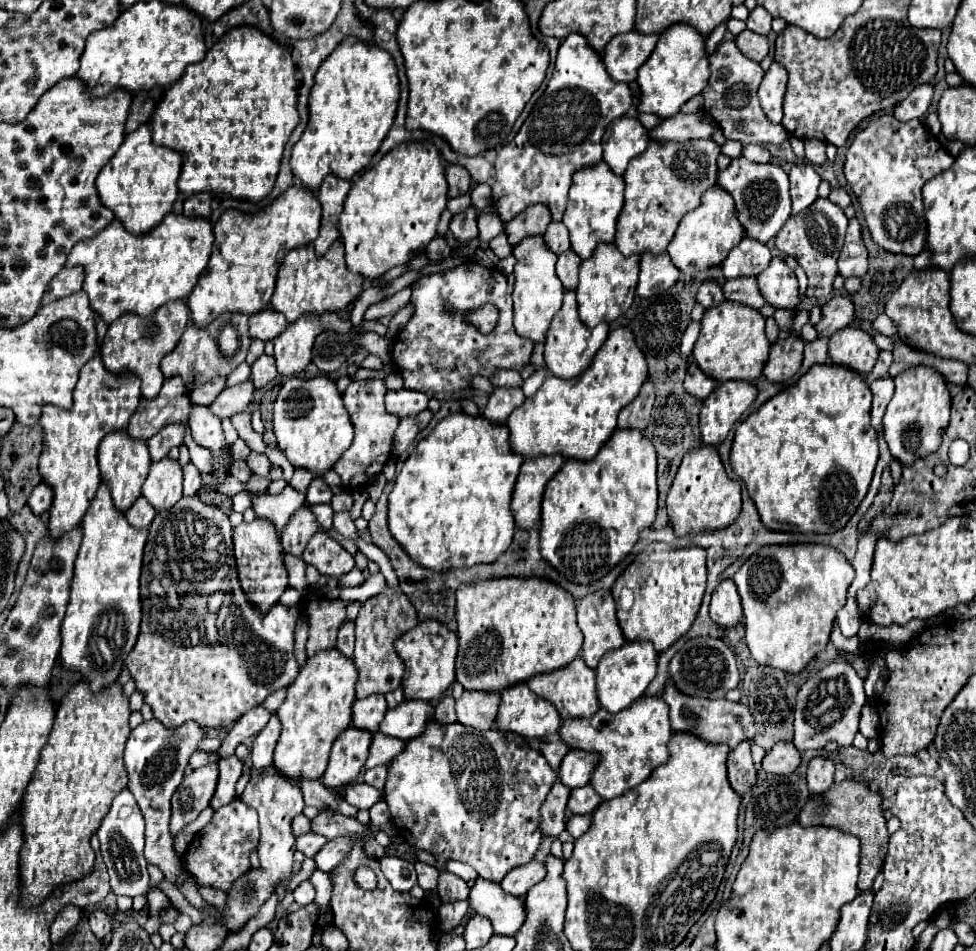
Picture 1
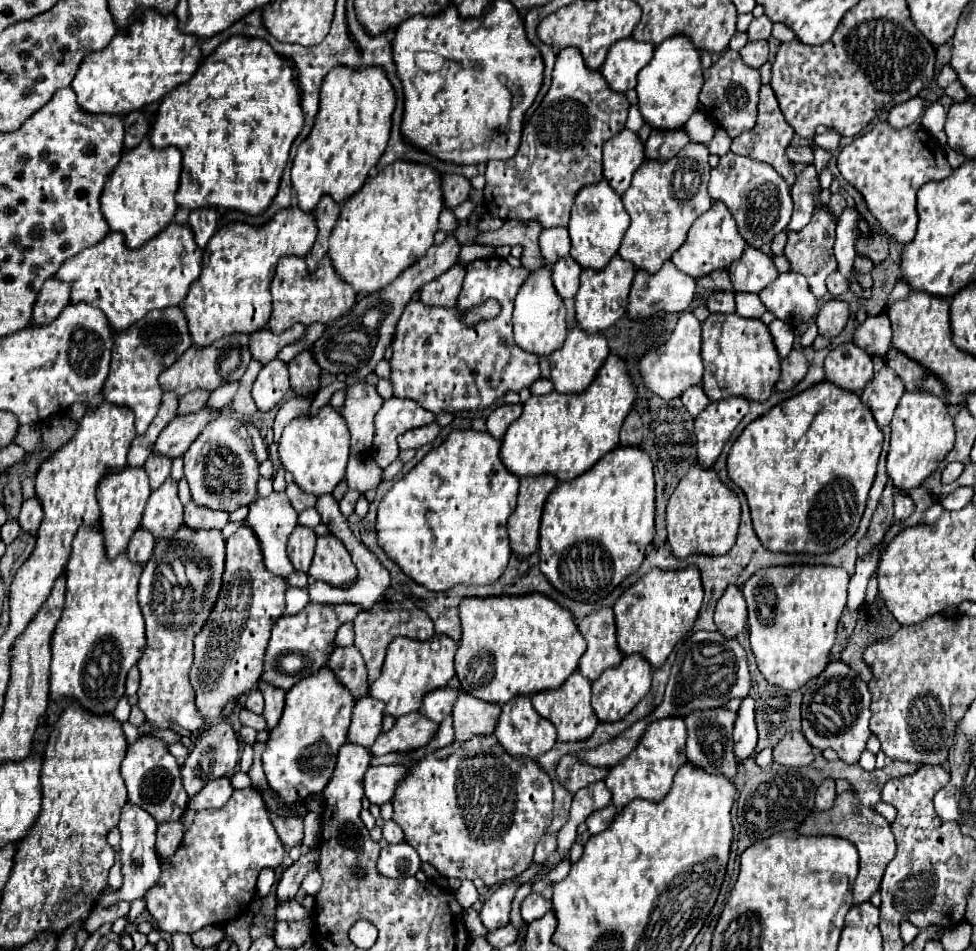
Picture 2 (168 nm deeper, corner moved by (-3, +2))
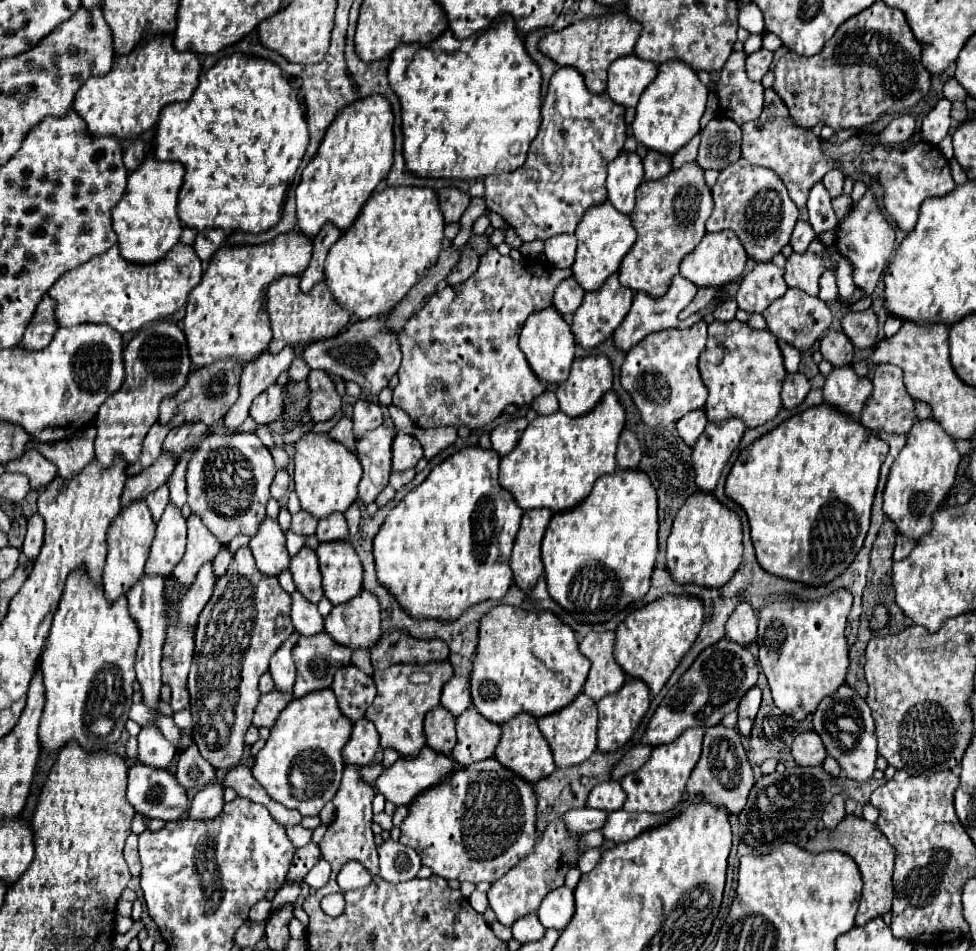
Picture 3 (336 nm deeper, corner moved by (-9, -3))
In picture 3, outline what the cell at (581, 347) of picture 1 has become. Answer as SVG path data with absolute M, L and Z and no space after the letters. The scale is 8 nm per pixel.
M605 355L575 359L569 377L557 385L559 409L569 417L579 417L591 411L597 401L613 385L611 363Z

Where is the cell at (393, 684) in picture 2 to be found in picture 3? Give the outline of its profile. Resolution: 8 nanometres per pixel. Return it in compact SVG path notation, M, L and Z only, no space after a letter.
M433 661L427 665L427 671L431 673L431 681L425 685L413 685L409 681L409 677L417 669L421 669L419 663L395 663L385 671L375 671L373 679L377 685L377 697L365 713L365 717L375 723L377 731L381 735L381 747L393 747L403 757L417 755L421 751L421 747L425 745L423 717L427 711L431 711L439 705L443 685L455 675L455 669L449 661Z

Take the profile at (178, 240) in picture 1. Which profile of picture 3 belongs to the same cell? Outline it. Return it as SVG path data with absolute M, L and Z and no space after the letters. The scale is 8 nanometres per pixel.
M177 243L163 259L151 265L129 263L121 257L119 247L113 245L103 255L83 263L79 269L71 269L61 275L49 295L57 301L55 315L61 327L107 323L119 333L129 333L177 313L187 303L187 295L199 283L201 273L203 265L191 245Z

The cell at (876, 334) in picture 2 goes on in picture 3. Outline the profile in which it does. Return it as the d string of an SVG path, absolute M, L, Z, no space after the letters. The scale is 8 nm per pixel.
M873 309L849 313L843 317L843 333L859 349L871 349L877 343L877 317Z

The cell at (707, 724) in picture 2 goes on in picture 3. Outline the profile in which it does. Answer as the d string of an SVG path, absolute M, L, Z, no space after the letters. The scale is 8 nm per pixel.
M721 723L715 727L709 727L705 741L703 741L701 759L699 759L697 767L693 769L689 783L687 783L687 797L697 799L697 795L703 795L711 803L725 805L727 811L733 815L745 807L745 801L747 801L747 795L749 795L753 783L755 783L753 771L747 761L745 747L741 743L739 733L733 727L723 727Z

